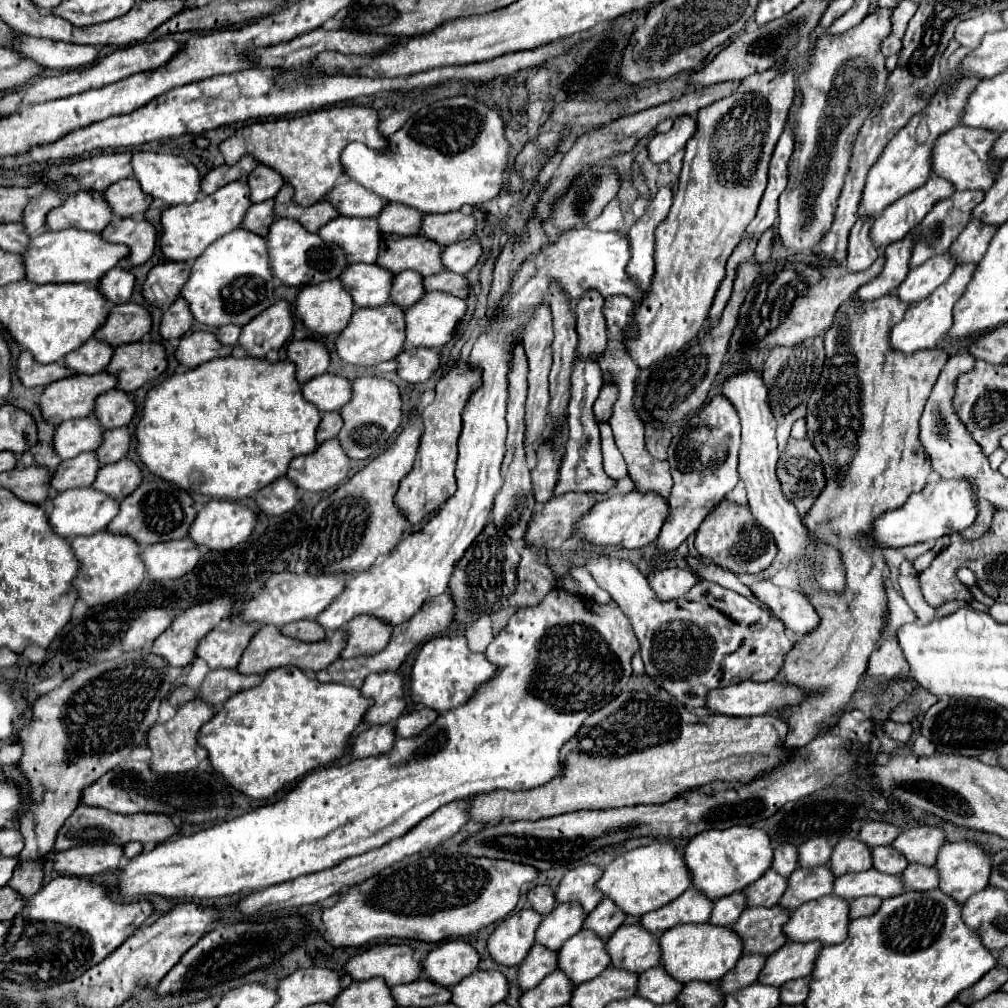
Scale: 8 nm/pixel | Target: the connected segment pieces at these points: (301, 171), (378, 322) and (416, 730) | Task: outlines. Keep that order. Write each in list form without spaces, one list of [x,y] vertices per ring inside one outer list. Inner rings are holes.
[[[333,106],[323,110],[313,110],[303,116],[255,122],[239,128],[231,138],[219,144],[219,152],[225,164],[233,166],[241,156],[253,154],[259,164],[265,164],[281,174],[281,178],[293,186],[293,202],[299,206],[311,206],[319,202],[325,192],[341,178],[343,170],[339,166],[339,156],[351,142],[363,142],[375,150],[387,146],[385,138],[377,130],[379,118],[373,108],[367,106]]]
[[[391,302],[379,308],[357,308],[349,320],[349,324],[343,328],[343,332],[335,340],[335,352],[337,356],[355,366],[373,366],[379,362],[393,360],[405,342],[405,322],[403,322],[403,310]]]
[[[421,708],[421,710],[413,710],[407,716],[399,716],[395,722],[395,732],[399,738],[413,738],[417,734],[421,734],[421,730],[425,730],[427,726],[431,726],[437,720],[437,712],[433,712],[431,708]]]

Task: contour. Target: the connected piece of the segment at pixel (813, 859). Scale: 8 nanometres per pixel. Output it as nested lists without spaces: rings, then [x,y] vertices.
[[[813,838],[799,846],[799,868],[815,868],[827,864],[831,858],[831,844],[825,838]]]

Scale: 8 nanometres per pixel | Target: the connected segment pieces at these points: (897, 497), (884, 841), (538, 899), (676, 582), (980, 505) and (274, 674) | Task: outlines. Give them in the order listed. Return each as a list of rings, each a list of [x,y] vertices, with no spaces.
[[[893,294],[881,296],[877,300],[849,300],[835,314],[835,320],[825,332],[825,368],[821,372],[819,384],[807,402],[807,438],[813,442],[823,458],[827,486],[813,504],[811,512],[805,516],[805,526],[821,540],[831,540],[837,534],[837,548],[841,550],[841,560],[847,568],[847,588],[843,596],[829,596],[813,580],[809,580],[809,568],[799,564],[795,570],[801,576],[801,588],[811,596],[811,604],[821,616],[821,626],[807,634],[801,642],[793,646],[787,654],[783,672],[787,682],[793,682],[811,692],[811,696],[793,708],[781,710],[779,714],[789,722],[789,734],[785,746],[805,746],[809,744],[821,728],[829,728],[831,720],[849,704],[851,694],[857,690],[859,676],[867,670],[867,660],[873,650],[877,650],[877,640],[881,638],[881,628],[885,626],[885,590],[883,590],[883,568],[885,558],[881,548],[863,550],[857,544],[857,536],[871,528],[871,522],[887,510],[895,510],[905,504],[905,500],[925,488],[927,476],[931,474],[929,456],[919,442],[919,416],[923,404],[931,394],[931,388],[947,364],[947,352],[941,348],[929,348],[903,356],[903,352],[893,352],[889,344],[889,332],[901,316],[909,310],[909,304],[897,304]]]
[[[865,822],[861,826],[859,832],[859,840],[863,844],[867,844],[869,848],[875,846],[887,846],[897,838],[897,828],[893,824],[885,824],[885,822]]]
[[[535,886],[527,892],[527,900],[531,904],[531,908],[535,912],[539,912],[541,916],[549,914],[555,908],[555,896],[553,890],[549,886]]]
[[[655,568],[649,576],[649,586],[655,590],[655,596],[661,602],[681,598],[697,582],[697,576],[681,568]]]
[[[977,500],[977,520],[973,522],[973,526],[965,528],[961,535],[969,540],[979,538],[991,524],[991,512],[993,512],[993,506],[987,500]]]
[[[285,666],[269,670],[257,688],[231,696],[223,708],[199,730],[199,744],[207,748],[215,772],[219,772],[233,788],[251,798],[273,798],[285,786],[299,782],[309,772],[339,760],[349,748],[355,730],[371,708],[373,700],[361,696],[357,688],[335,682],[319,682],[307,678],[299,668]]]

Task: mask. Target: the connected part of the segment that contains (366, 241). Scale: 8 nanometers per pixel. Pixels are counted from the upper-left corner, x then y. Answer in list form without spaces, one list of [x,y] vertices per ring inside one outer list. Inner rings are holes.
[[[335,218],[319,228],[321,240],[325,244],[337,244],[349,264],[365,262],[373,264],[379,252],[381,232],[377,232],[375,218]]]

